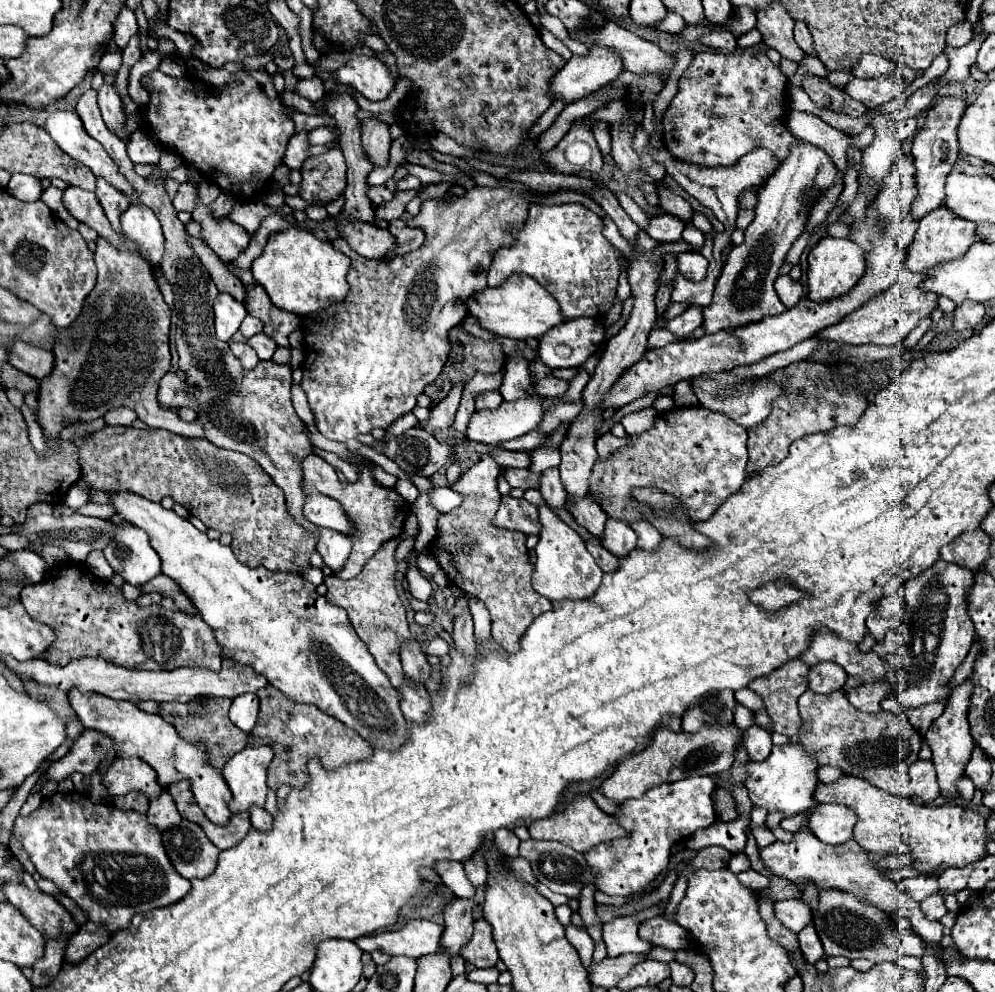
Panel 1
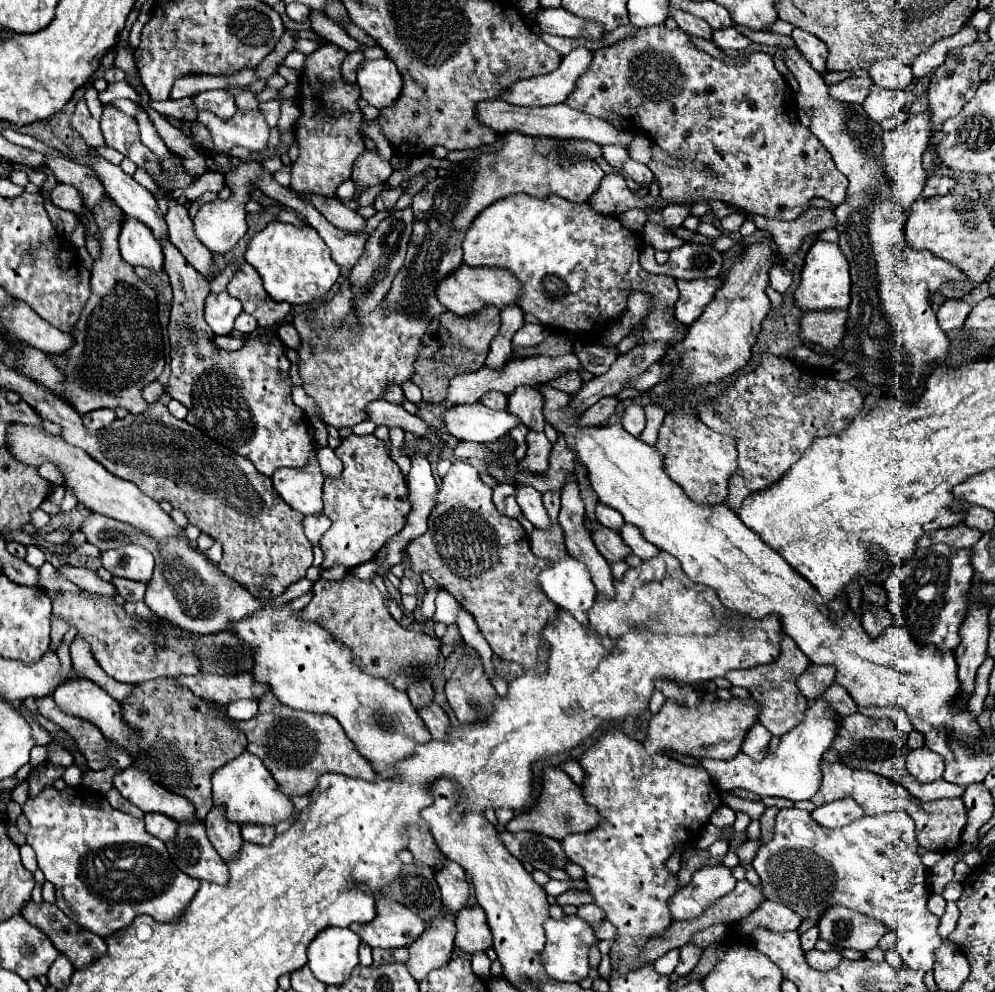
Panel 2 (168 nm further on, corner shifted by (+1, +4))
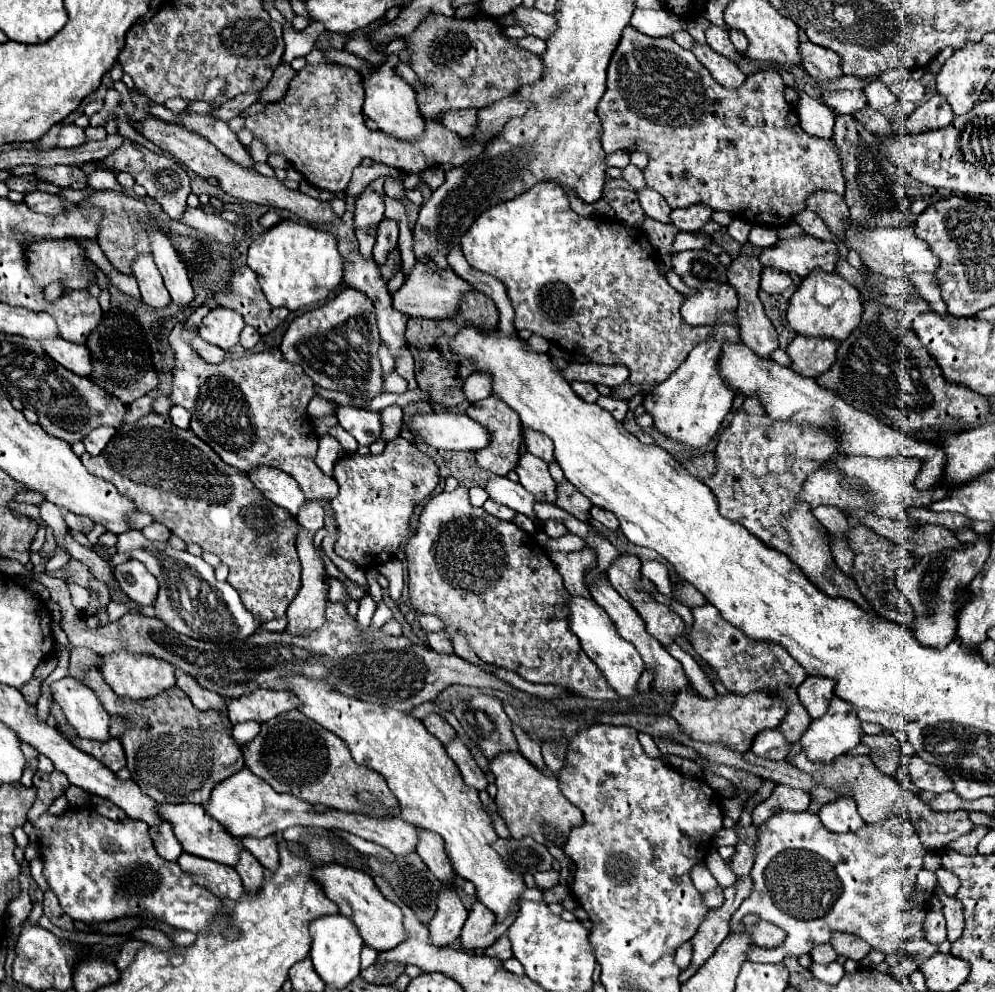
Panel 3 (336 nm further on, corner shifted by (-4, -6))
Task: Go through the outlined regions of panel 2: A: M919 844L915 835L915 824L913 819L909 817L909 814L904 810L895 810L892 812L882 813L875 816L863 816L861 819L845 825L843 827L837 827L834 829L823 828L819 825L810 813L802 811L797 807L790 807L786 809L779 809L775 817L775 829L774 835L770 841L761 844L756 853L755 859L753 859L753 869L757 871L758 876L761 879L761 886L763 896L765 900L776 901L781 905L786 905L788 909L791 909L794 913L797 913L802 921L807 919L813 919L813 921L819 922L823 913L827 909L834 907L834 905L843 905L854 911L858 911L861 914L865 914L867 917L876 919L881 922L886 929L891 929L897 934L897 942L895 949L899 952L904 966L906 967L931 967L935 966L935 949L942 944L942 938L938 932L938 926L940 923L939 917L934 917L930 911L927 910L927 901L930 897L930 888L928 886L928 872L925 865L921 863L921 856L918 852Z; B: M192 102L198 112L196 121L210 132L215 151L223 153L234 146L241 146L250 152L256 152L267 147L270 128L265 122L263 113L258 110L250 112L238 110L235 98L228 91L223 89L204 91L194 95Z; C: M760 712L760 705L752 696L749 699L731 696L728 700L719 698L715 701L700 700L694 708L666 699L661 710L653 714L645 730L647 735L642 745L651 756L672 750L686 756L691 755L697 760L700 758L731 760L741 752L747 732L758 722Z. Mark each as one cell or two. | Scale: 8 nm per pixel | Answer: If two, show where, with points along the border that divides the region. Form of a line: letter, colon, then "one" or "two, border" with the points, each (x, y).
A: one
B: two, border (238, 110), (228, 119), (221, 119), (207, 110), (198, 112)
C: one

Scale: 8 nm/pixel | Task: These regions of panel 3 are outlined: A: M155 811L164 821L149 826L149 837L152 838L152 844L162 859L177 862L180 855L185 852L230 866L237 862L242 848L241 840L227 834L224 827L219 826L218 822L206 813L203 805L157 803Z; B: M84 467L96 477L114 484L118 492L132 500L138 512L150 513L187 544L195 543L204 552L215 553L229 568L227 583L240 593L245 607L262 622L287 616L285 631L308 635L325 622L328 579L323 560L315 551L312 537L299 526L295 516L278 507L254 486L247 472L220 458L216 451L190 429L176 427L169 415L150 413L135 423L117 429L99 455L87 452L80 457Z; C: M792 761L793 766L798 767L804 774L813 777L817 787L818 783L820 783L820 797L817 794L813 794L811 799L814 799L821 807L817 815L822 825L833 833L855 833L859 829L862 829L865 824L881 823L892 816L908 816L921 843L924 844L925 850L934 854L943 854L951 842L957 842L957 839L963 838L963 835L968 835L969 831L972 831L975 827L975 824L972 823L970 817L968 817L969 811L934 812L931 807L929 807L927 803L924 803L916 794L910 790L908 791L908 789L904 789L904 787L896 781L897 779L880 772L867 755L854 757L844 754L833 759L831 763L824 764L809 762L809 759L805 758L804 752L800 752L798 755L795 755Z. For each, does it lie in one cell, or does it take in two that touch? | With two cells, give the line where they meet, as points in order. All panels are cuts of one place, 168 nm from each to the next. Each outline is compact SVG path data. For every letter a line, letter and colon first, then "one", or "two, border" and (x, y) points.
A: two, border (164, 821), (172, 825), (173, 834), (183, 851)
B: two, border (300, 527), (296, 536), (296, 552), (301, 566), (300, 586), (285, 611), (286, 615)
C: two, border (821, 808), (828, 802), (848, 796), (855, 803), (857, 813), (865, 823)

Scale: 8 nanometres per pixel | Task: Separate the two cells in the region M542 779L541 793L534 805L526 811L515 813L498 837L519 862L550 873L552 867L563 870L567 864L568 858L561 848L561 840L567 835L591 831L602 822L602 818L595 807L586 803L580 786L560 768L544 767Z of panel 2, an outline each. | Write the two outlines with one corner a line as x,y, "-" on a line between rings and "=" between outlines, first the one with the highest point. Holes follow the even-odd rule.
544,767
542,779
541,793
534,805
526,811
515,813
515,817
503,826
504,830
510,833
531,831
561,842
567,835
591,831
602,822
597,809
586,803
580,786
577,786
563,770
557,767
=
503,830
498,833
503,845
519,862
529,863
533,869
550,873
552,867
564,869
567,856
561,848
560,841
531,831
510,833

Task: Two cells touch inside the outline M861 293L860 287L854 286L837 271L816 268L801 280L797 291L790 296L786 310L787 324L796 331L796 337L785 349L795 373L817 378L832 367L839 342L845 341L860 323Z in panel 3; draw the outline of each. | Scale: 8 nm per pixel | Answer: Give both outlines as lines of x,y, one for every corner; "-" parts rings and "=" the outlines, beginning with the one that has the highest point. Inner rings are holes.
816,268
801,280
797,291
790,296
786,310
787,324
796,334
805,337
827,337
845,341
861,320
863,308
861,289
847,281
837,271
=
796,334
785,349
792,361
792,370
804,377
817,378
832,367
839,341
827,337
805,337

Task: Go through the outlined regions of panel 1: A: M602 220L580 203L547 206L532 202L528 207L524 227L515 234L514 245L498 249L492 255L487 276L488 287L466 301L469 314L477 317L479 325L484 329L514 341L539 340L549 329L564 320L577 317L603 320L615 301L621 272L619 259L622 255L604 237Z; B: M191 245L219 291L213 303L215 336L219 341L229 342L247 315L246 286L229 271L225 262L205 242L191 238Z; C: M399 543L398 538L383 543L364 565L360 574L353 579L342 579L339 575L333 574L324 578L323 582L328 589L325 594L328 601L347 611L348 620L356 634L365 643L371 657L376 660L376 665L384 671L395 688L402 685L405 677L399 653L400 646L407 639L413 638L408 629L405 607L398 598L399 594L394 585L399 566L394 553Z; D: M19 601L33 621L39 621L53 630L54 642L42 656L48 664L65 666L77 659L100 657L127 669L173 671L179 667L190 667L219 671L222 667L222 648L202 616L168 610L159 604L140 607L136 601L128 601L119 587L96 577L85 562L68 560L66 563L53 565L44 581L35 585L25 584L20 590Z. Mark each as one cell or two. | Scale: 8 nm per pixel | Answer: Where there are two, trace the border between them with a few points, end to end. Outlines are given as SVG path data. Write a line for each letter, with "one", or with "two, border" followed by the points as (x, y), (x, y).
A: two, border (488, 287), (498, 286), (514, 273), (532, 276), (557, 301), (565, 319)
B: two, border (219, 293), (227, 292), (244, 306)
C: one
D: one

